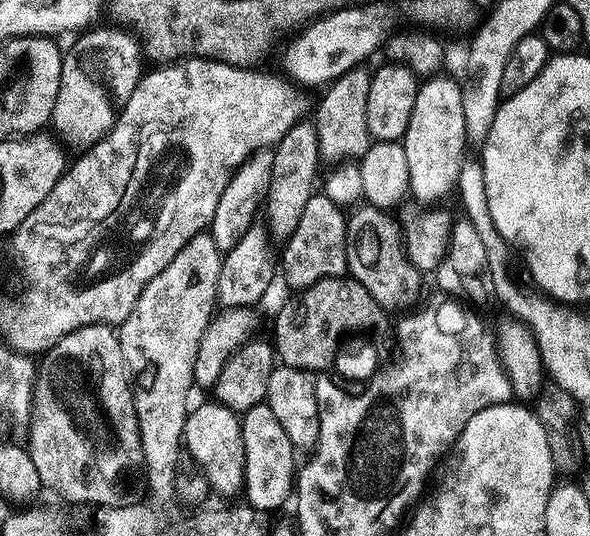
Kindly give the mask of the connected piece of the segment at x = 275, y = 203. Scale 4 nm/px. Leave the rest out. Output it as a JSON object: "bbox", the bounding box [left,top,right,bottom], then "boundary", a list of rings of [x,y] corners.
{"bbox":[264,119,322,239],"boundary":[[[301,119],[275,144],[273,151],[274,166],[264,198],[264,206],[266,205],[268,213],[266,226],[273,238],[287,239],[297,228],[298,220],[306,209],[306,202],[315,194],[320,177],[318,165],[322,163],[322,156],[315,122]]]}

